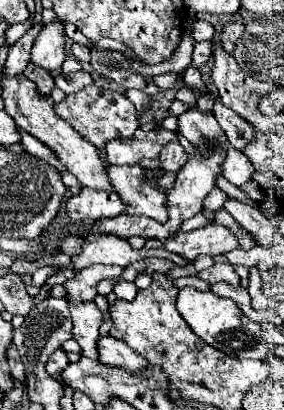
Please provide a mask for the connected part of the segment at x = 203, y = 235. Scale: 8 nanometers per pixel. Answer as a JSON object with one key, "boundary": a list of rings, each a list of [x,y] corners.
{"boundary":[[[209,224],[205,228],[197,228],[191,232],[179,232],[177,236],[163,240],[161,246],[169,252],[181,254],[183,258],[197,258],[199,254],[225,254],[233,248],[239,248],[235,234],[221,226],[221,224]]]}

